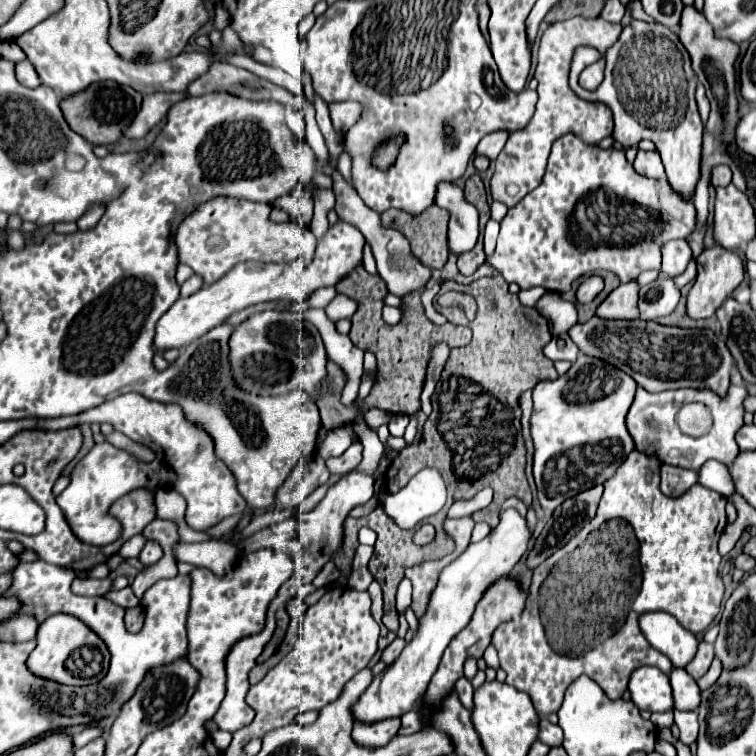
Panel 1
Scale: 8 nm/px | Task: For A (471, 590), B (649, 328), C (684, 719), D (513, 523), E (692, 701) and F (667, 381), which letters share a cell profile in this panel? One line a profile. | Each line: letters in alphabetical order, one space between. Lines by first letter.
A D
B F
C
E

